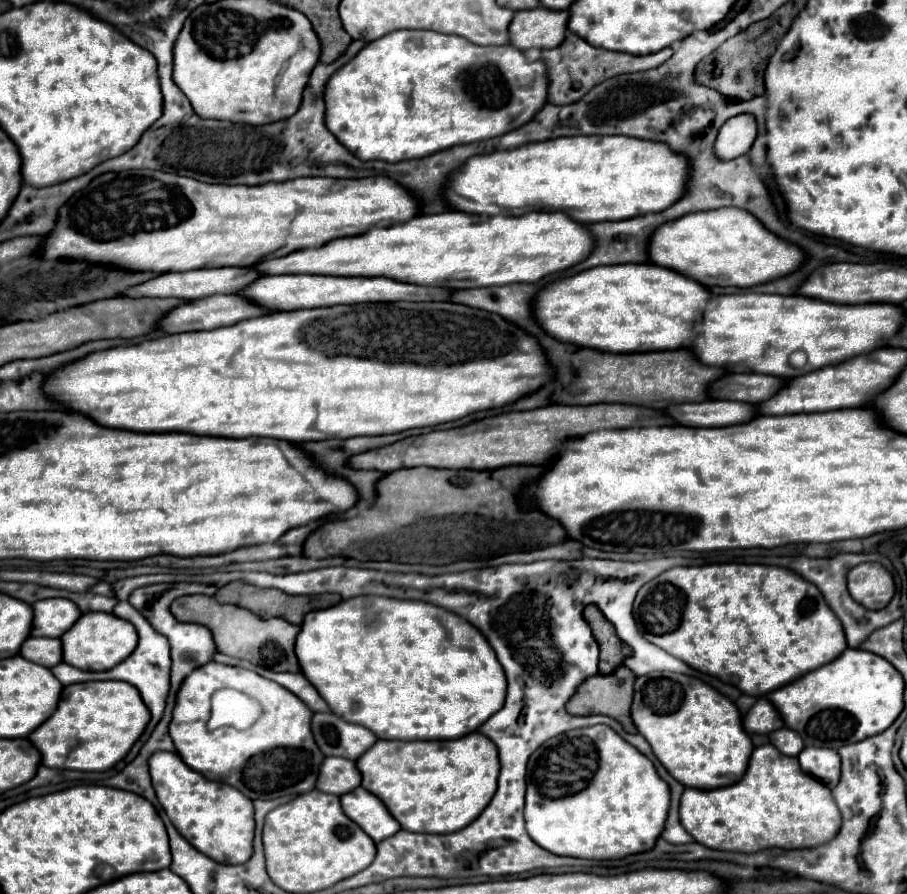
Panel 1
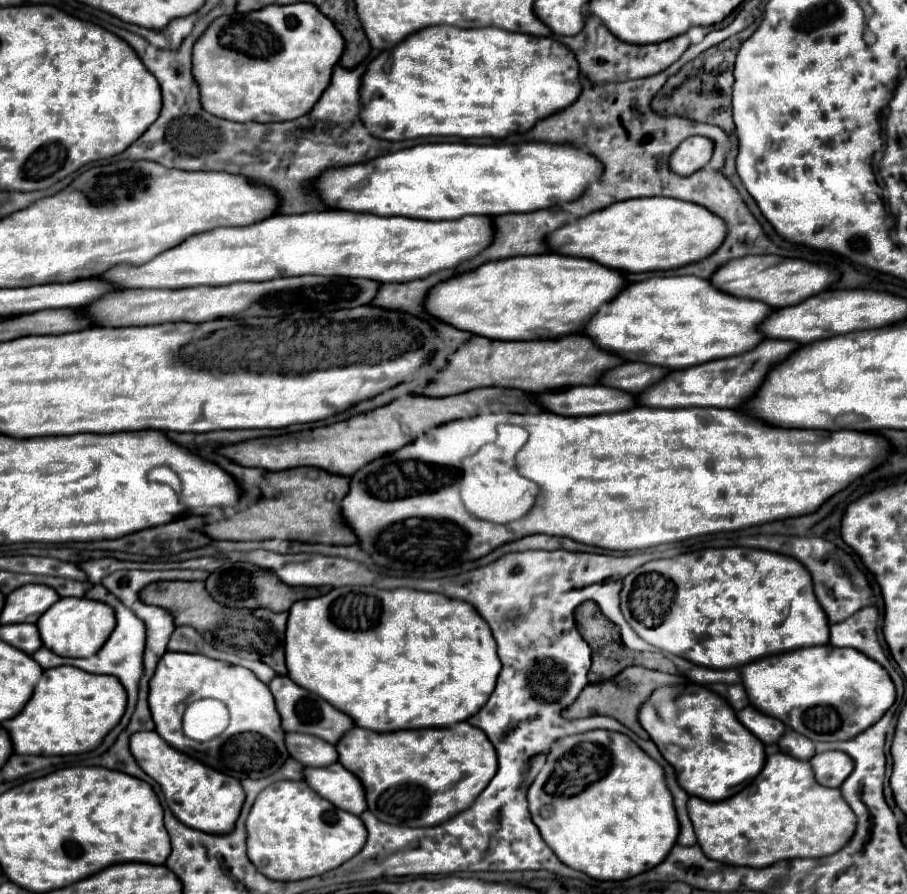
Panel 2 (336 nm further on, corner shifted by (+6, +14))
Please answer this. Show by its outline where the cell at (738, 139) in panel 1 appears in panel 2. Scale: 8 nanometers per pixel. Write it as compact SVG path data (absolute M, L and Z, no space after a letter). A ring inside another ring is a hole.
M691 136L671 154L669 166L675 174L693 174L709 164L713 156L713 140L705 136Z

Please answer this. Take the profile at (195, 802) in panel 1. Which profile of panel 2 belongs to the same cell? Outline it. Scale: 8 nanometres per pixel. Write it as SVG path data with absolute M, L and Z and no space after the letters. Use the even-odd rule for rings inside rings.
M135 732L131 736L131 754L145 774L149 774L161 786L169 810L173 810L173 814L181 818L185 826L193 826L195 830L209 834L227 834L235 828L245 802L245 792L237 778L221 774L219 770L213 770L203 762L175 750L157 732Z

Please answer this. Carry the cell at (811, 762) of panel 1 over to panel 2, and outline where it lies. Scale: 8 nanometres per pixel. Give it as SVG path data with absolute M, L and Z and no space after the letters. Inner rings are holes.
M835 750L815 754L809 762L813 766L817 782L829 788L839 788L853 770L853 760L845 752L835 752Z

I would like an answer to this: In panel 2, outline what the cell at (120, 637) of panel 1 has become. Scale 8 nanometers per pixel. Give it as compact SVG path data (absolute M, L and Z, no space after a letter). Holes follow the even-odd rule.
M61 598L45 612L45 616L39 618L37 626L45 648L61 656L87 658L91 654L97 654L97 650L101 650L101 646L115 630L117 620L113 608L105 606L105 602L97 602L89 598Z

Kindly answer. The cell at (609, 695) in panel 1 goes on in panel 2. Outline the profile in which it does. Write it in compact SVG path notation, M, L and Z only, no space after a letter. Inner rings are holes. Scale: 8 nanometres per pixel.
M629 666L623 672L619 672L617 676L613 676L611 680L605 682L597 682L597 684L587 684L579 698L567 706L561 714L565 718L585 718L585 716L593 716L593 714L603 714L603 716L611 716L615 720L619 720L621 724L629 726L637 736L641 738L649 738L647 732L641 728L639 720L637 720L637 710L641 706L641 702L651 694L651 690L655 690L657 686L665 686L665 684L673 684L673 682L687 682L681 676L673 676L667 672L657 672L657 670L649 670L643 666Z

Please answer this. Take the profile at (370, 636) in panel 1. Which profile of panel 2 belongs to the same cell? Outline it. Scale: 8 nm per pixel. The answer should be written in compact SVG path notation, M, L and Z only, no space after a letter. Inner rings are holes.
M347 586L347 588L335 588L325 596L311 598L311 600L299 600L288 611L288 619L285 632L285 662L287 676L297 682L301 688L313 690L315 694L321 694L329 704L337 706L337 710L345 710L357 726L377 730L377 732L393 732L393 730L411 730L411 728L431 728L431 726L451 726L457 722L467 720L469 716L477 714L477 710L483 708L483 704L489 700L497 674L501 670L501 662L497 658L497 646L491 636L491 628L487 622L477 614L477 610L463 602L445 598L437 592L417 592L411 588L395 588L395 590L381 590L375 586Z

